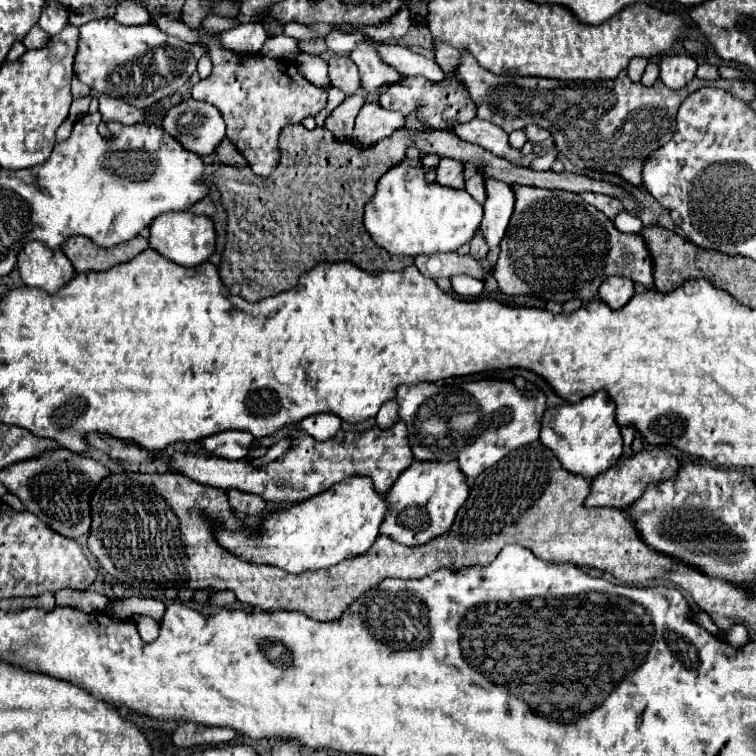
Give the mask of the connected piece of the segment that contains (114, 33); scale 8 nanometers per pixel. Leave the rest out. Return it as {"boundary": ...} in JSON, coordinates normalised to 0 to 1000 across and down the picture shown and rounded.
{"boundary":[[[126,25],[104,36],[104,62],[97,94],[107,110],[126,123],[160,128],[179,142],[197,142],[216,128],[229,126],[255,97],[263,75],[274,67],[266,57],[245,57],[224,49],[205,33],[168,36],[152,25]]]}

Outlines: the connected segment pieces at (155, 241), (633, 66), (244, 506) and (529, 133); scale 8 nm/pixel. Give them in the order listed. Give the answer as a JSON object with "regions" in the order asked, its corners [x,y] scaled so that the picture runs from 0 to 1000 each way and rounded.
{"regions":[[[[253,279],[216,282],[200,295],[197,306],[200,306],[197,327],[242,353],[261,353],[284,335],[284,319],[287,319],[284,300],[282,300],[282,292],[271,284],[258,284]]],[[[840,75],[840,78],[835,78],[835,83],[832,83],[832,89],[829,89],[832,104],[835,104],[835,107],[848,107],[848,99],[851,99],[856,83],[858,83],[858,81],[856,81],[853,75]]],[[[300,649],[306,671],[316,679],[324,681],[343,681],[351,673],[351,663],[340,655],[329,655],[329,652],[319,652],[319,649]]],[[[697,165],[697,168],[692,171],[692,176],[694,176],[697,187],[702,187],[702,189],[716,189],[716,187],[721,187],[721,184],[726,181],[726,176],[724,176],[721,171],[710,168],[710,165]]]]}

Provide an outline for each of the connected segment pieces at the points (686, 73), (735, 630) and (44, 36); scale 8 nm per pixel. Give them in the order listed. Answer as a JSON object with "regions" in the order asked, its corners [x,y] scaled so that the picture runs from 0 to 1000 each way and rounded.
{"regions":[[[[880,73],[874,78],[874,107],[888,118],[906,115],[919,102],[922,81],[911,73]]],[[[975,827],[967,829],[967,835],[962,837],[959,848],[967,851],[967,853],[972,853],[972,856],[985,853],[985,851],[988,851],[988,832],[985,832],[985,829],[975,829]]],[[[52,33],[41,36],[41,41],[30,49],[30,60],[36,65],[52,65],[52,62],[60,62],[62,54],[67,52],[67,46],[62,41],[57,41]]]]}

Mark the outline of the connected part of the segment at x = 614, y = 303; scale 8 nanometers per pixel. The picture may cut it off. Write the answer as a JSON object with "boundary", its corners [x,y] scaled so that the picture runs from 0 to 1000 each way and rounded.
{"boundary":[[[813,364],[813,366],[803,366],[795,380],[792,380],[792,393],[808,406],[808,409],[821,409],[840,388],[840,374],[829,366]]]}

